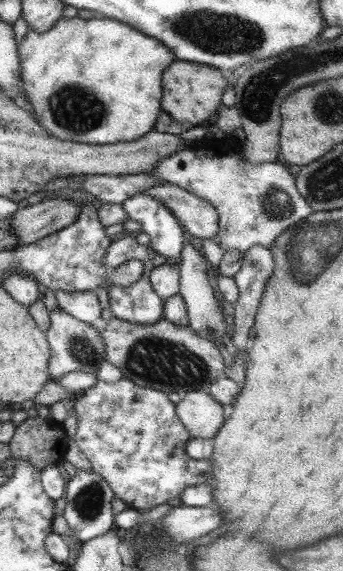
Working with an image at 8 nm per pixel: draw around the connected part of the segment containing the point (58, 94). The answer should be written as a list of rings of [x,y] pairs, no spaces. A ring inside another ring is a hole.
[[[61,17],[44,33],[36,33],[27,28],[27,32],[19,43],[18,52],[21,86],[23,87],[23,94],[33,107],[32,117],[56,139],[96,145],[113,144],[124,141],[129,142],[152,131],[152,128],[155,127],[156,117],[158,117],[158,113],[160,113],[160,97],[162,97],[162,91],[160,91],[160,77],[162,77],[162,71],[176,59],[173,53],[170,53],[168,47],[164,47],[164,45],[160,45],[156,39],[147,37],[143,35],[143,33],[132,29],[128,24],[112,19],[87,19],[84,21],[84,19],[78,19],[78,17]]]

